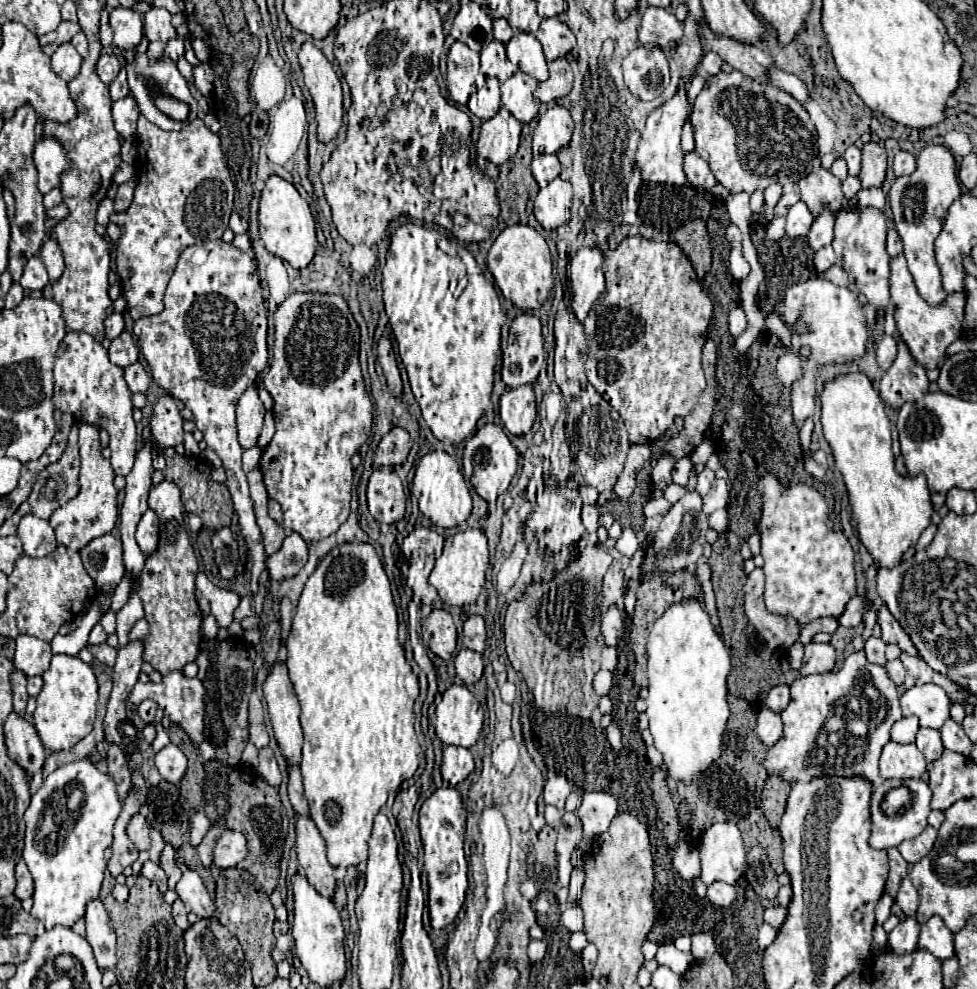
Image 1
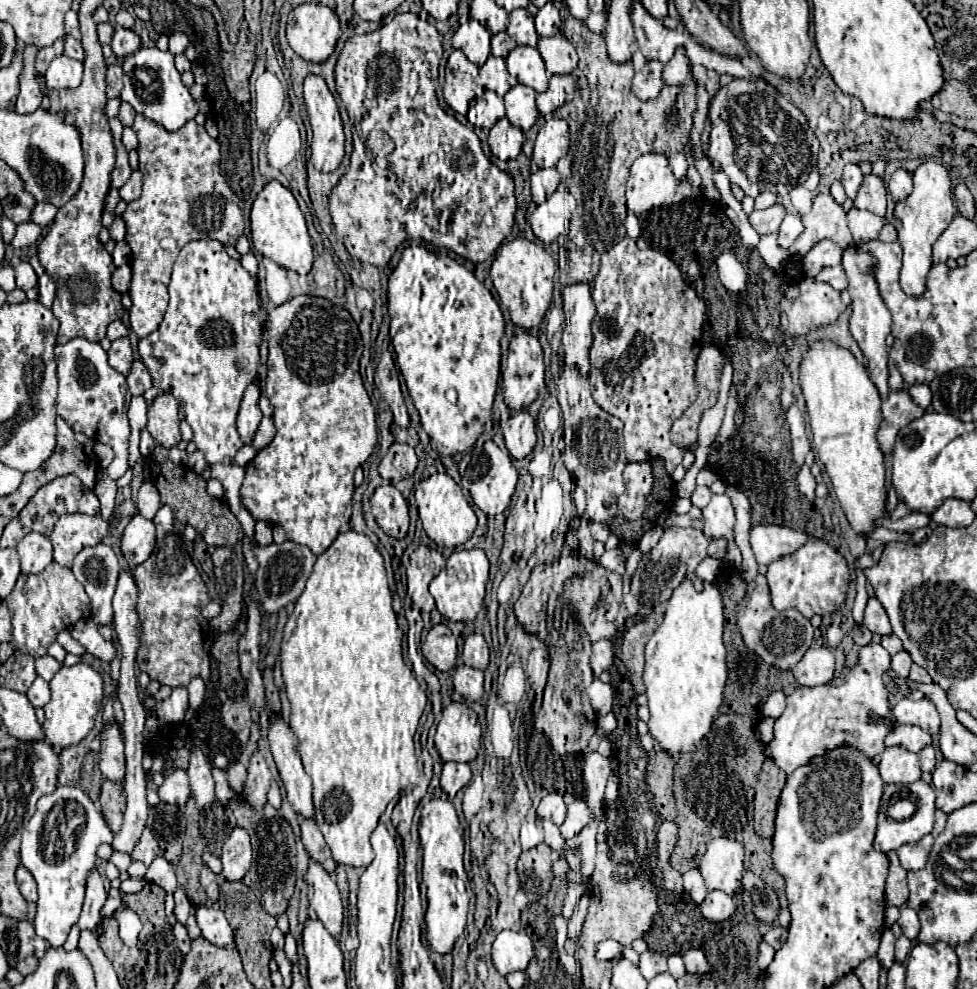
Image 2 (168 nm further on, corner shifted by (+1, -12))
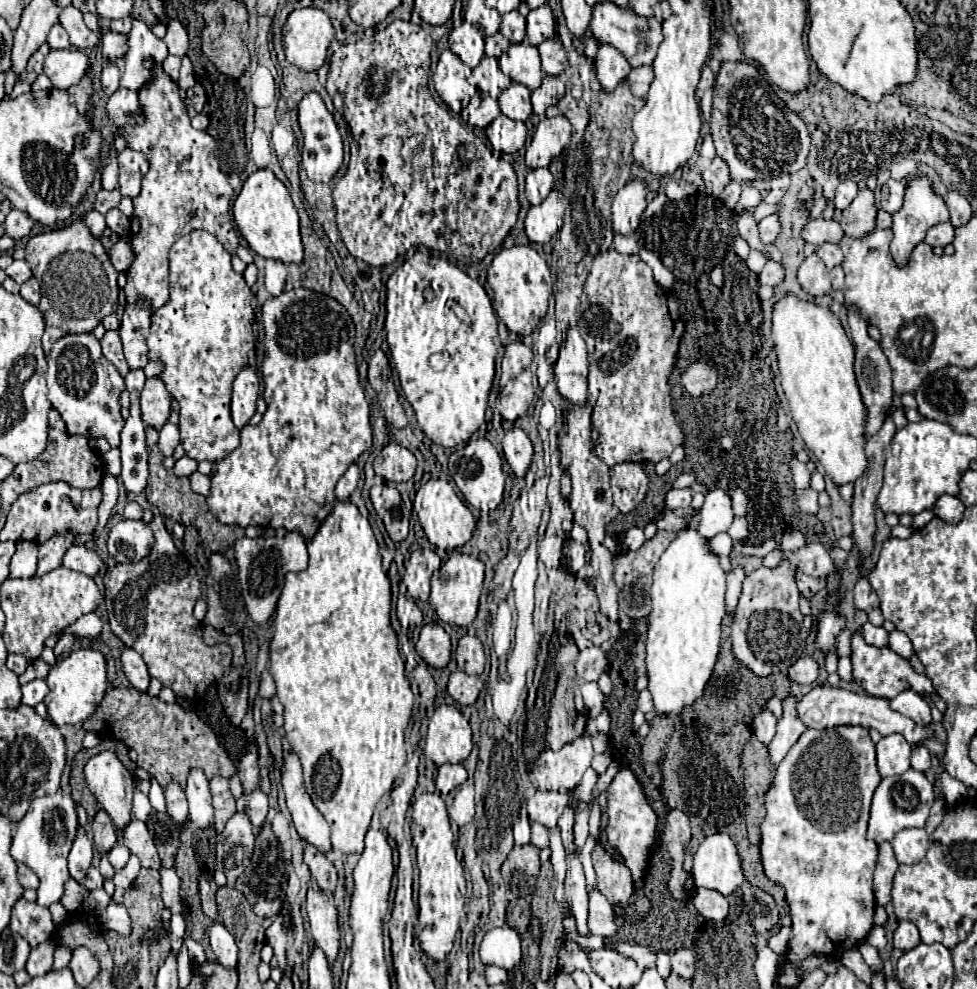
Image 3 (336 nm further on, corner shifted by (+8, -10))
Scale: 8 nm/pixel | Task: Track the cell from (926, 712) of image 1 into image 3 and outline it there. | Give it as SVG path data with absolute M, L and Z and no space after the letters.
M904 690L902 694L898 694L894 700L890 700L890 708L914 720L916 726L928 726L932 722L930 706L914 690Z

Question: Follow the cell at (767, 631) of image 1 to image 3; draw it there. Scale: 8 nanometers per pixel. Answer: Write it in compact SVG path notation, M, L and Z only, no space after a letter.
M782 562L776 568L758 568L744 578L744 588L734 612L730 638L736 658L754 674L786 674L788 668L804 654L808 634L802 624L798 602L800 592L796 588L794 572L788 562Z

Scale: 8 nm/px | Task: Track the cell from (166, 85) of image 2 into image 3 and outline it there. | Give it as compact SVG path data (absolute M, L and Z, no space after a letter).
M132 20L132 30L128 34L128 46L130 48L124 56L124 72L122 72L120 86L126 90L132 90L132 92L140 92L140 88L148 86L156 78L158 66L164 64L168 50L166 50L166 44L162 40L158 40L142 20Z

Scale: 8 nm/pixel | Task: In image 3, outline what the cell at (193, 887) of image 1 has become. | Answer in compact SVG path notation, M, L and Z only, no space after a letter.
M212 922L206 928L206 936L210 940L210 948L216 954L218 962L222 966L234 968L236 966L236 960L238 960L238 948L236 948L234 936L226 930L226 926L222 926L220 922Z

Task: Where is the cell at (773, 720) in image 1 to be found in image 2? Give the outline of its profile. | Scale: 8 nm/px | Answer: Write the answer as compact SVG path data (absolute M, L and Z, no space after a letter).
M763 718L763 722L759 724L761 740L763 740L765 744L769 744L769 740L773 740L773 724L775 724L773 718Z

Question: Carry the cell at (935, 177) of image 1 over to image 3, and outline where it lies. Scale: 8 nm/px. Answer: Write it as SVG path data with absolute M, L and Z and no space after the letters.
M922 174L922 176L914 176L910 180L910 184L906 186L906 198L904 198L904 206L892 214L892 232L894 232L894 240L890 244L890 250L892 250L892 258L896 262L896 266L906 266L908 260L910 260L910 254L912 250L924 240L926 232L940 224L940 222L946 222L950 220L950 214L948 214L948 206L944 202L942 196L938 196L934 190L932 190L932 178Z

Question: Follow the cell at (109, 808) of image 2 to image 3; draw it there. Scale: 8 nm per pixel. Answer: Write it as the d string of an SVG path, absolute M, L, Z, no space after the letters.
M98 810L92 820L92 836L94 836L94 846L100 854L106 854L112 846L118 844L116 826L104 810Z

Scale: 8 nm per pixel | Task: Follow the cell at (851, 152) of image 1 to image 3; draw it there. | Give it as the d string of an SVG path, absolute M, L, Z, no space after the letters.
M844 180L838 184L836 188L836 196L834 196L834 204L838 210L844 210L852 200L854 196L858 194L858 184L852 182L852 180Z

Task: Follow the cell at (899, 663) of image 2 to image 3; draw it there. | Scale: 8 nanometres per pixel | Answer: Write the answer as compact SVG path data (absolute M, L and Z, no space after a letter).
M894 630L892 634L890 634L890 644L888 644L888 648L892 650L892 652L896 652L898 656L902 656L902 658L910 658L914 652L912 652L912 644L910 644L910 640L906 638L906 634L902 634L902 632L898 632L898 630Z

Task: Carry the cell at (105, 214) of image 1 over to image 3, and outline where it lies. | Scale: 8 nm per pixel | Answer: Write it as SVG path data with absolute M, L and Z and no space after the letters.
M92 210L92 212L88 212L86 214L86 226L90 228L90 232L96 236L96 238L100 238L102 236L102 232L104 232L104 228L106 228L106 222L104 222L104 216L100 214L100 212L96 212L96 210Z

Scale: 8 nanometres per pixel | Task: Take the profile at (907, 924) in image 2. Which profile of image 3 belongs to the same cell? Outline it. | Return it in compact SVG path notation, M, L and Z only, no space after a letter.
M900 920L898 928L894 932L894 948L900 950L910 950L920 942L920 934L918 928L914 926L914 922L910 920Z

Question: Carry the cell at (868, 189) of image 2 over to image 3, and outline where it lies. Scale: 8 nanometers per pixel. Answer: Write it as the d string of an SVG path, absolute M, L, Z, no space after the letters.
M862 188L858 196L852 200L852 204L842 212L840 226L848 236L860 238L862 234L868 234L874 230L876 220L876 202L874 194L868 188Z

